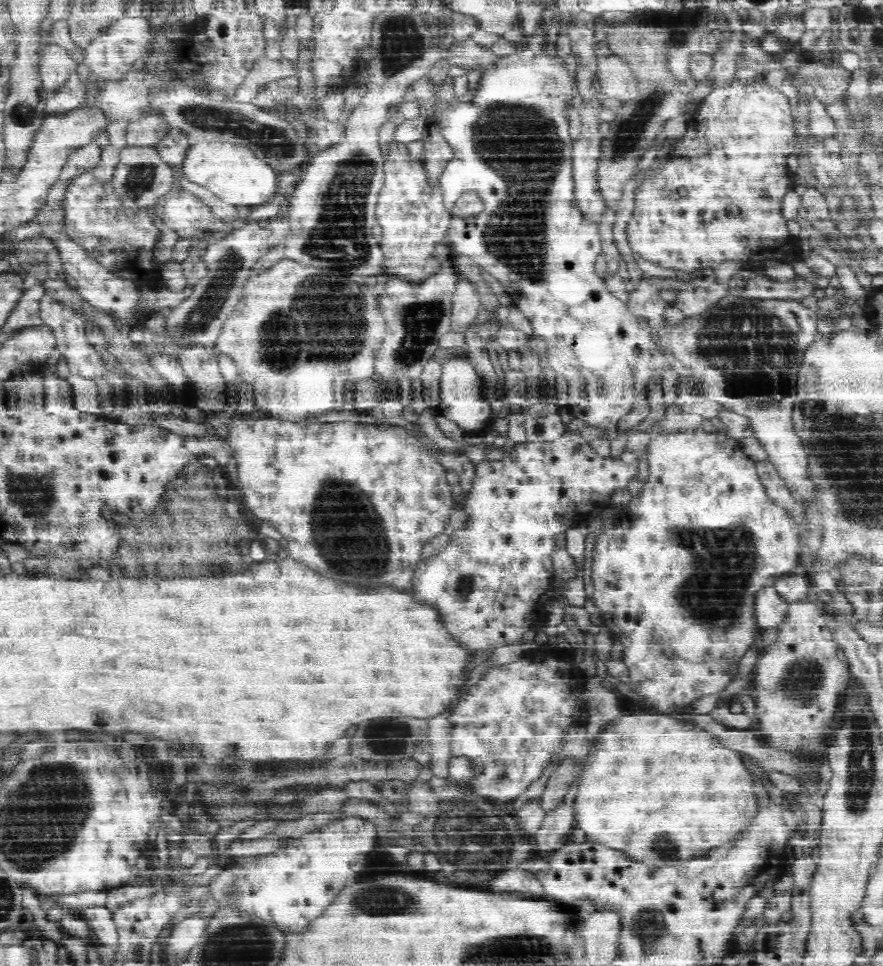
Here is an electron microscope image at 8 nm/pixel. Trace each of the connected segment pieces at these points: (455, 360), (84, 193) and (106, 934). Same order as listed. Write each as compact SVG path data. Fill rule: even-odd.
M468 356L442 357L441 363L440 396L442 396L442 402L438 406L438 410L442 410L442 415L446 416L448 420L456 422L465 434L482 433L486 426L494 421L492 420L494 410L490 406L490 400L484 396L483 383L474 364L470 362Z
M76 178L66 194L66 229L88 252L102 262L116 276L130 280L139 293L156 290L164 264L154 256L162 230L156 227L151 209L135 208L130 211L116 192L112 178L106 180L78 180Z
M105 905L81 909L91 928L91 943L107 944L117 950L120 937L111 910ZM94 938L94 940L92 940Z

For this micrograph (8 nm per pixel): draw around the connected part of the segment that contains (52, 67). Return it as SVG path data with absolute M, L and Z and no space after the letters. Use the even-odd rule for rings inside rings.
M48 40L41 46L40 72L46 91L50 92L56 88L74 67L76 63L62 45Z

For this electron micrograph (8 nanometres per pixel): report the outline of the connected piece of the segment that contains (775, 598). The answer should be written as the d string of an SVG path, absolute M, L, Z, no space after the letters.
M774 585L766 586L757 595L758 624L778 626L786 620L791 603L783 598Z

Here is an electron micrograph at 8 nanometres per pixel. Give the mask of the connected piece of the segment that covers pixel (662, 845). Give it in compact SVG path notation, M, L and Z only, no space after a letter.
M632 712L624 714L610 720L600 732L596 733L596 738L590 744L590 750L582 756L576 755L572 758L573 768L576 770L575 778L569 788L574 787L572 798L572 809L574 810L576 826L585 834L586 840L601 844L615 851L620 851L624 856L637 860L642 864L652 867L662 867L663 865L677 865L690 857L703 855L706 850L714 848L723 842L732 840L734 835L741 831L747 820L754 814L756 808L756 796L752 790L755 778L744 767L740 756L736 756L736 751L722 746L712 732L700 728L698 724L682 722L676 720L670 714L654 714L654 712Z

